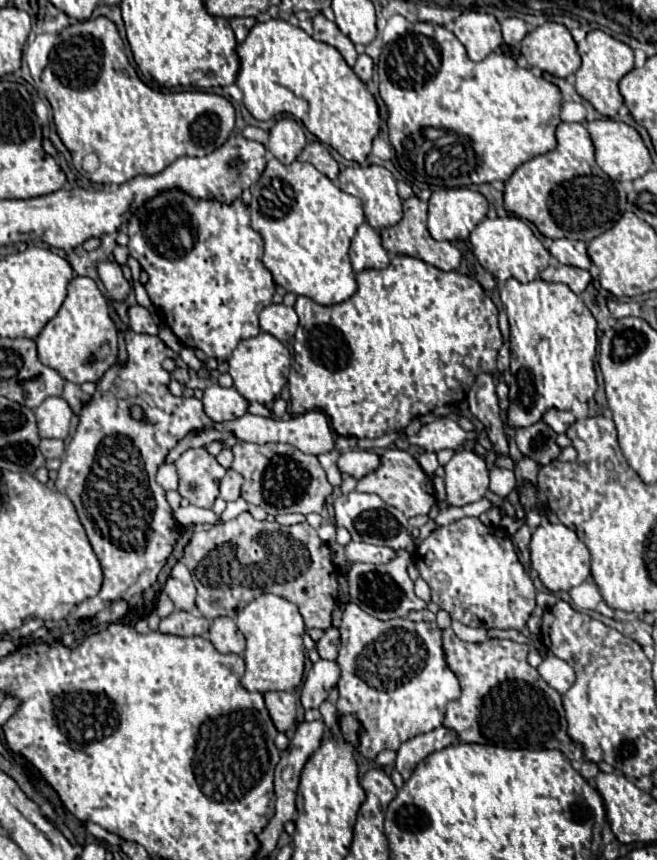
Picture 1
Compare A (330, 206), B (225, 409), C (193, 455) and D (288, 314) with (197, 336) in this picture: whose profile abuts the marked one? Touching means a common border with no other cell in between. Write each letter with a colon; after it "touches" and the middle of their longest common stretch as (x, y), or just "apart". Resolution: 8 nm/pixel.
A: touches (263, 248)
B: apart
C: apart
D: touches (259, 314)

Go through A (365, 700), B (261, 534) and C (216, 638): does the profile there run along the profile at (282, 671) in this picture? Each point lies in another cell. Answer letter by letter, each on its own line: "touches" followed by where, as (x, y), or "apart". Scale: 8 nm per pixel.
A: apart
B: touches (278, 596)
C: touches (244, 638)

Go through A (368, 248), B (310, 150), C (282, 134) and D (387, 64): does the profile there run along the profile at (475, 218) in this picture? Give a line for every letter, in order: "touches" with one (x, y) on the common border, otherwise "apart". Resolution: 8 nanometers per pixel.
A: apart
B: apart
C: apart
D: touches (450, 187)

